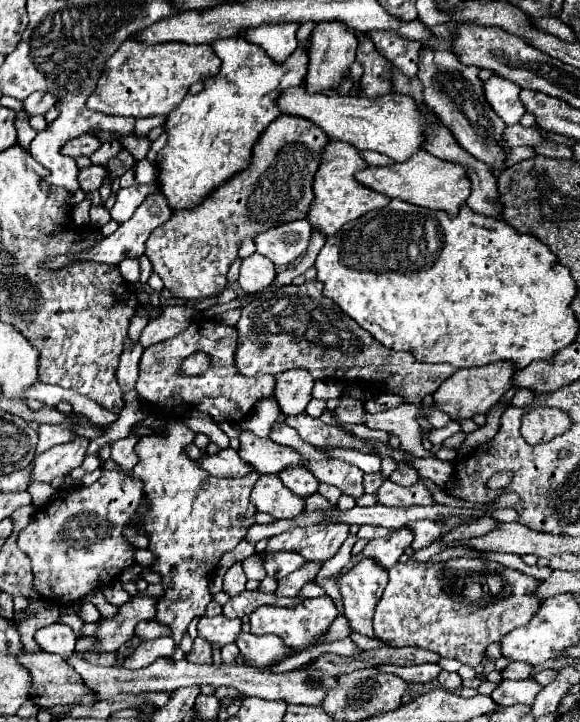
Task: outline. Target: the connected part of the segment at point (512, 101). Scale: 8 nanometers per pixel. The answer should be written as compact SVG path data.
M492 76L490 80L484 82L484 92L486 92L486 100L490 102L492 110L508 124L512 126L514 122L518 122L524 114L526 108L520 102L518 94L520 94L520 86L514 84L512 80L500 78L500 76Z

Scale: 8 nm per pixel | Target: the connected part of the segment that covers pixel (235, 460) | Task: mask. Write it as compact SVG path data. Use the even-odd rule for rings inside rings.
M232 448L220 450L216 456L206 456L204 460L200 460L200 466L218 478L236 478L236 476L248 476L256 472L250 464L246 464L240 458L240 452Z

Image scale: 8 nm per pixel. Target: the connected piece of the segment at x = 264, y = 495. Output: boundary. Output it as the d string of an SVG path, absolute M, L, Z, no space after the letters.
M260 476L252 488L250 502L274 518L296 518L304 510L304 498L294 496L278 476Z

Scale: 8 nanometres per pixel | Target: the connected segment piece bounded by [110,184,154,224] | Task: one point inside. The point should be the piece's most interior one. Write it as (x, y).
(127, 201)

